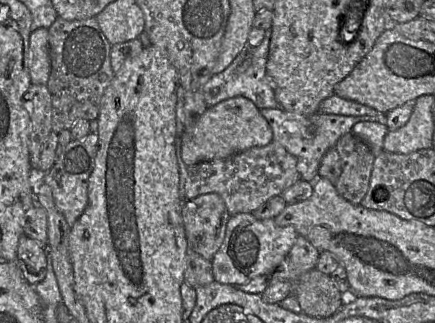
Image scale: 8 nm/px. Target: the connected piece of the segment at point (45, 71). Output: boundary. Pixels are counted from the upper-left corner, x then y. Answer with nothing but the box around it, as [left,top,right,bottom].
[29,27,51,85]

